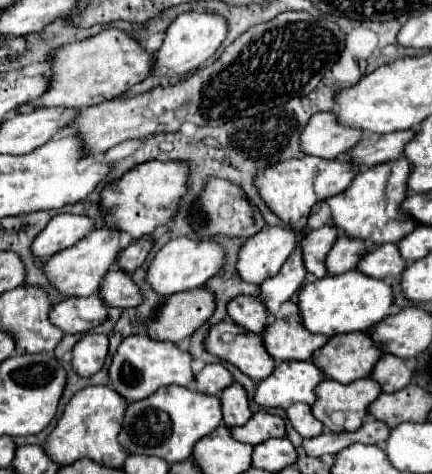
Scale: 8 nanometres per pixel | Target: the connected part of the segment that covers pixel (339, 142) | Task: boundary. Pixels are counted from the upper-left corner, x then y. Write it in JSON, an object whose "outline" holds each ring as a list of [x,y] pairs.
{"outline":[[[331,111],[317,113],[309,119],[307,127],[301,133],[301,149],[307,155],[317,155],[323,159],[335,159],[339,153],[349,151],[357,145],[363,131],[353,127],[341,127],[337,115]]]}

